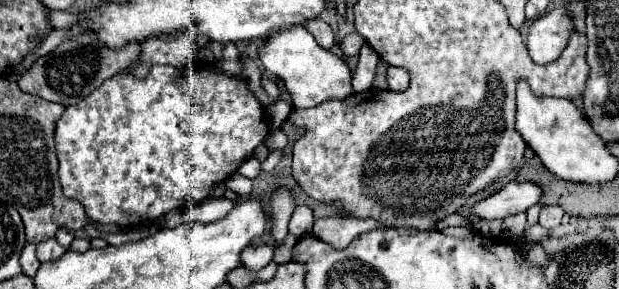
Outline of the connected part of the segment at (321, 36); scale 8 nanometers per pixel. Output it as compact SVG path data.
M319 17L317 19L309 19L309 21L305 21L305 27L311 31L315 41L323 49L329 49L333 45L333 31L331 31L331 27L323 19L319 19Z

